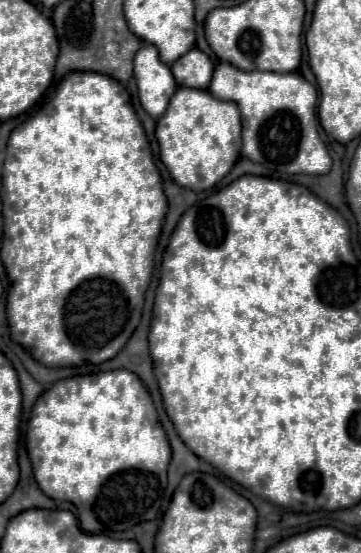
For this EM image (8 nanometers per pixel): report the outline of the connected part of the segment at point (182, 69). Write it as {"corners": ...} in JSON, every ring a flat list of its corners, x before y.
{"corners":[[192,47,172,65,172,75,180,87,208,89,212,71,214,71,212,59,206,53,202,53,198,47]]}

